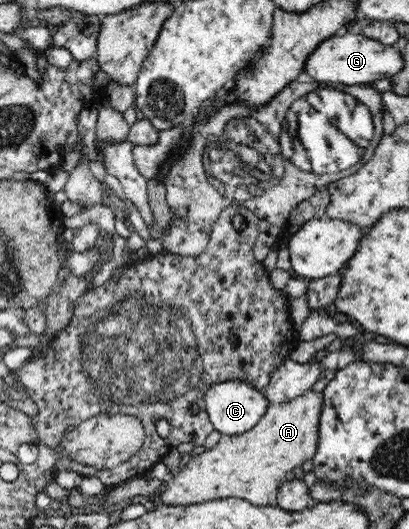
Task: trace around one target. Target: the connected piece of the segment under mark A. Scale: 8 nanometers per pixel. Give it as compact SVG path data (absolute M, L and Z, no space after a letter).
M308 390L300 397L281 404L269 404L260 417L260 421L246 433L240 435L221 434L219 442L211 448L199 449L186 458L184 464L175 472L174 479L169 481L158 496L160 505L185 506L222 497L237 497L249 501L252 505L268 506L270 495L276 495L277 489L286 474L313 459L318 445L318 425L322 409L321 393Z

